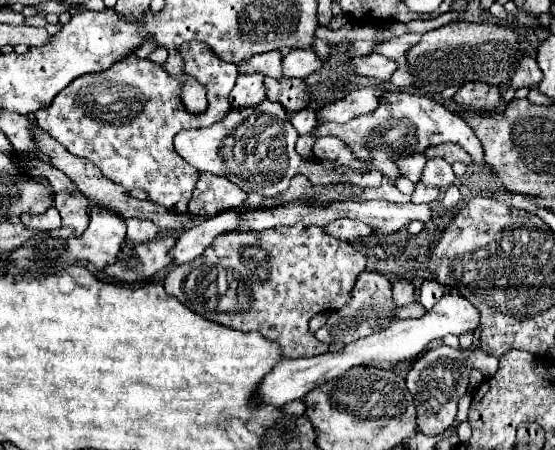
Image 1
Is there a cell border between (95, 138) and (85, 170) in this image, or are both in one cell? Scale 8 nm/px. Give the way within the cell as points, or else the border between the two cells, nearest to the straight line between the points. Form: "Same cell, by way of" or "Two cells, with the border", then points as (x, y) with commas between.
Two cells, with the border (35, 125), (38, 125), (46, 134), (49, 134), (72, 154), (94, 162), (108, 180), (115, 182), (128, 191)

